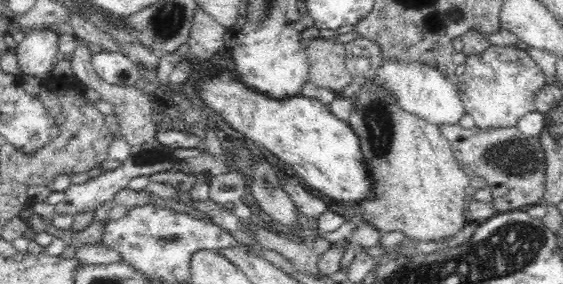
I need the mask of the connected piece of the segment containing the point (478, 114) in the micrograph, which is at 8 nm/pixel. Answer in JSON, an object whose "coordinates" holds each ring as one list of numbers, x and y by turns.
{"coordinates":[[491,45,482,53,467,55,465,73,456,85,466,113,474,118,475,126,485,131,514,127,518,121,536,111,534,95,546,85,544,71,530,58,526,50,510,46]]}

